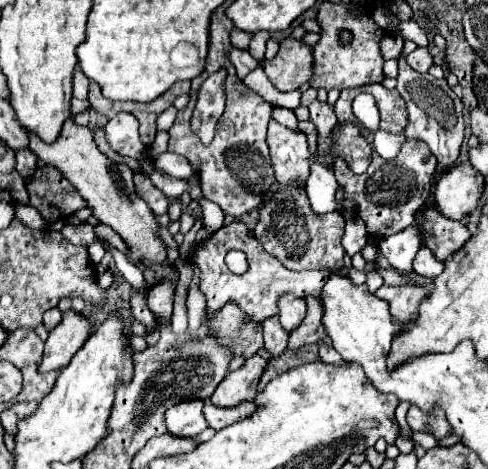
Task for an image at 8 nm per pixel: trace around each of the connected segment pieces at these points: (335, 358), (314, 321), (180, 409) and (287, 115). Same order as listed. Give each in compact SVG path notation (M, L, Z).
M318 342L318 350L320 350L320 358L324 362L330 362L330 364L342 364L344 362L342 356L336 350L332 350L332 346L328 346L324 342Z
M310 296L306 300L306 304L308 304L308 314L302 320L302 324L290 332L288 350L298 350L298 348L302 348L306 344L316 344L324 336L324 326L320 322L322 312L320 312L318 298Z
M202 400L184 402L184 404L172 406L166 412L166 428L168 428L168 434L182 436L182 438L192 438L192 436L200 434L202 430L206 430L204 416L200 416L202 406L204 406Z
M272 104L272 120L288 126L288 128L298 128L298 118L292 110L288 108L282 108L282 106L274 106Z

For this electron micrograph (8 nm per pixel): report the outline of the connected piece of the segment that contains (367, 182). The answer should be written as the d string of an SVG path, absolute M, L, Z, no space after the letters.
M410 140L404 144L404 150L394 160L384 160L376 152L366 174L354 174L344 160L336 160L334 176L344 190L344 196L358 202L358 214L368 226L368 234L376 238L392 236L410 226L416 218L416 212L424 206L430 190L432 174L436 172L436 156L424 142Z

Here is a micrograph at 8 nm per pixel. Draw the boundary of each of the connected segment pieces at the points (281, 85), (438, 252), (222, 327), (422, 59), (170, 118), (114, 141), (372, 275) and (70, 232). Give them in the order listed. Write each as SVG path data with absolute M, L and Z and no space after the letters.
M286 38L280 42L276 58L264 60L262 68L268 80L280 92L290 92L298 90L312 78L312 64L314 64L312 46L296 38Z
M424 206L420 216L424 218L424 224L420 228L422 244L430 248L430 252L440 262L444 262L456 250L460 250L470 238L470 230L462 220L446 218L434 206Z
M226 304L220 312L212 318L212 328L220 344L228 344L236 356L254 356L264 340L262 340L262 326L258 324L244 324L244 312L236 308L236 304Z
M416 48L414 52L410 52L406 56L406 62L408 62L408 66L410 68L414 68L416 72L428 72L428 68L432 66L432 56L430 56L430 52L426 50L426 48Z
M170 106L163 113L161 113L156 121L158 130L168 131L174 123L178 111L174 106Z
M120 114L120 116L114 116L106 128L106 140L110 144L110 148L120 154L120 156L128 156L128 158L136 158L140 160L146 152L144 146L140 146L140 140L138 140L138 124L134 120L134 116L128 116L128 114Z
M368 262L366 264L366 270L368 271L368 274L365 284L370 294L375 294L376 290L380 288L384 282L382 277L375 272L374 268L376 268L376 262Z
M66 224L62 228L62 234L68 242L72 244L82 244L82 246L90 246L94 244L98 238L96 238L96 232L94 232L94 226L90 224L82 224L82 226L74 226L74 224Z

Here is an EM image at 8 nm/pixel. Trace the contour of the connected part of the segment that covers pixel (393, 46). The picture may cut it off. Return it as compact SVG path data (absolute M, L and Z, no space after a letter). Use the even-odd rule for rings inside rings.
M386 34L380 40L380 54L385 61L395 59L399 60L404 47L402 34Z

